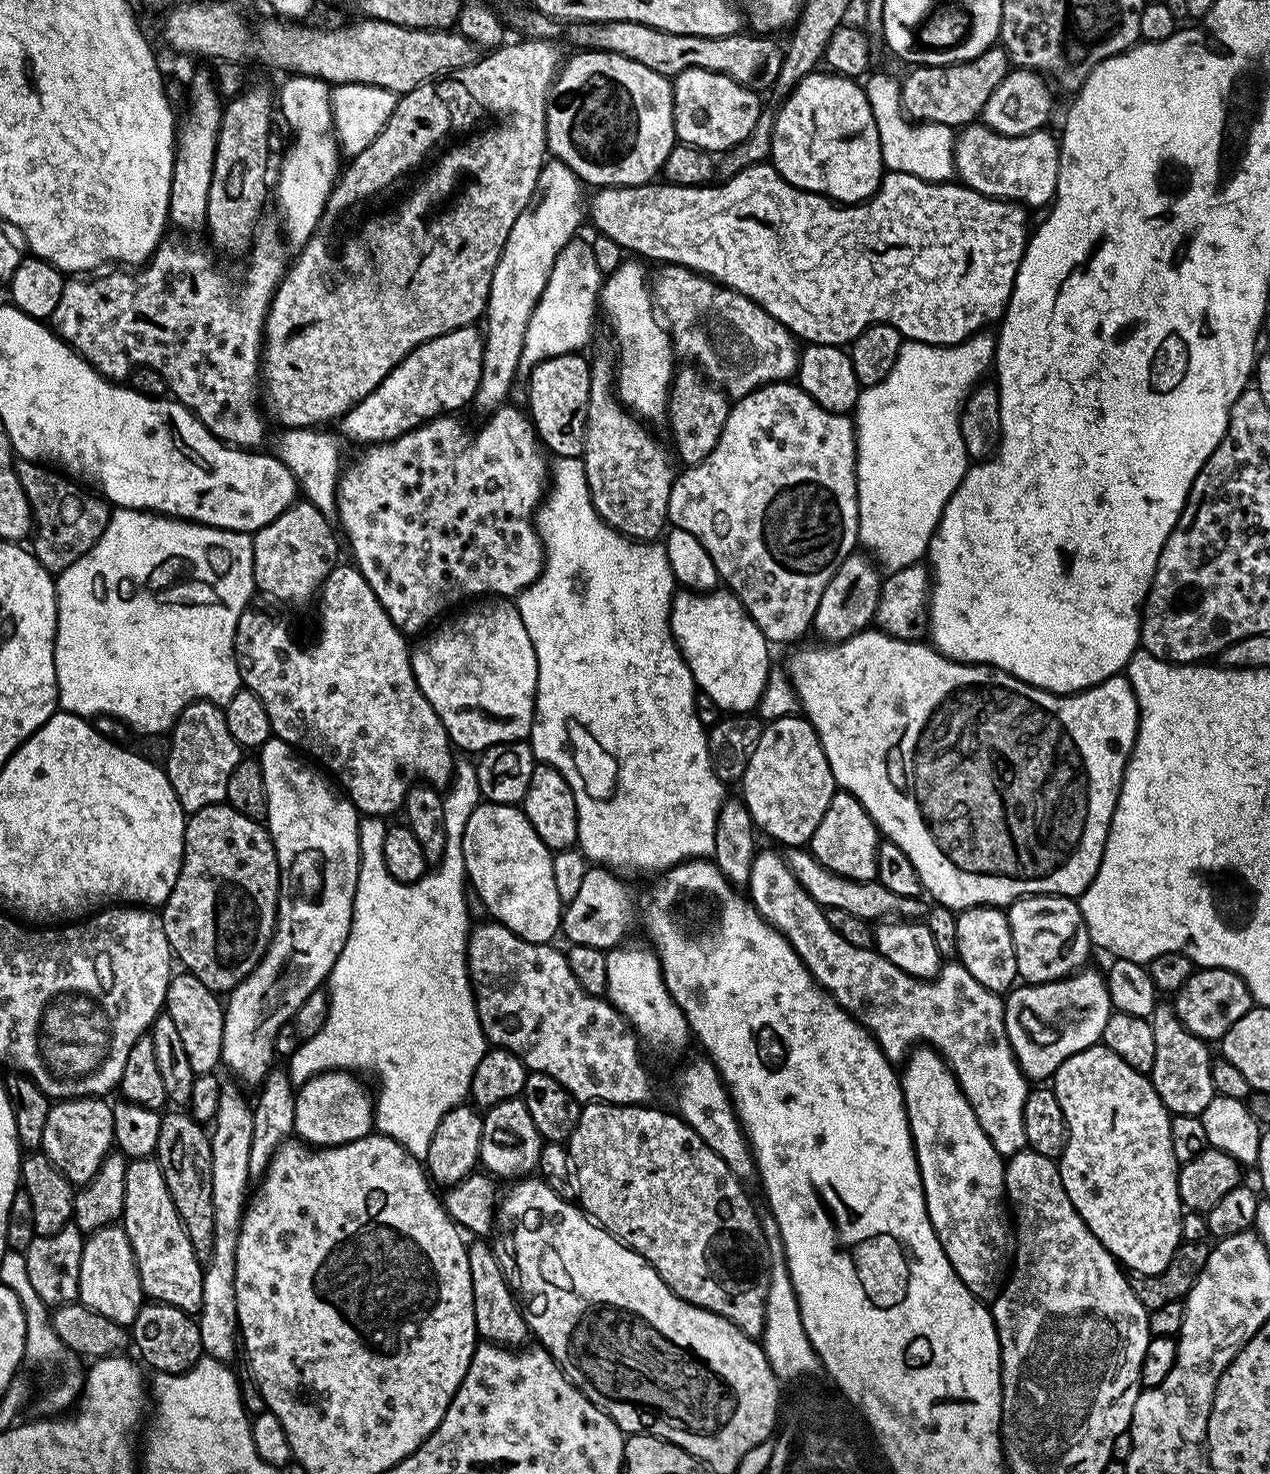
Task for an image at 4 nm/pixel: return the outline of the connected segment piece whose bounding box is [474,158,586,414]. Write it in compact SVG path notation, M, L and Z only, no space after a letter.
M552 158L544 165L544 169L538 174L536 189L532 195L532 201L518 214L514 226L510 230L510 238L506 238L506 246L498 258L498 262L492 271L490 278L490 290L488 291L488 303L486 305L486 321L488 329L483 329L484 358L482 360L482 378L480 388L476 391L475 407L480 407L484 414L491 414L505 403L508 391L516 380L516 372L521 371L520 359L522 358L522 346L526 338L526 326L530 322L530 314L534 314L534 306L538 298L542 298L542 290L546 290L546 282L550 278L550 270L554 268L554 262L563 248L571 240L577 239L580 223L586 220L586 196L584 200L585 185L576 177L574 170L570 170L568 164Z

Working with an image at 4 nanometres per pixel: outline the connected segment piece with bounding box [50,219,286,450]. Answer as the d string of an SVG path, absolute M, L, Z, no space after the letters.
M265 219L263 223L257 227L255 237L250 245L250 253L252 252L252 261L248 264L248 269L244 272L244 277L241 280L231 280L230 277L227 276L226 273L223 272L222 269L219 268L218 265L212 261L213 253L211 251L203 252L200 248L191 248L188 244L183 244L180 240L171 240L171 238L165 238L161 240L160 244L156 248L156 252L153 256L148 260L146 266L141 267L139 270L120 270L124 272L112 272L109 276L100 276L97 280L88 280L92 278L72 278L65 283L64 289L62 290L62 298L58 298L58 306L54 306L54 314L50 317L50 327L53 332L56 333L57 336L60 337L61 340L65 340L67 344L75 350L75 352L80 353L81 356L84 357L86 363L88 363L91 368L95 368L97 372L101 372L105 378L111 380L113 382L124 382L129 379L132 375L132 369L137 366L147 366L153 368L154 370L158 370L158 374L162 374L162 378L166 378L166 382L168 383L168 391L171 393L173 397L179 403L183 404L184 407L189 408L192 411L192 415L196 417L197 421L201 425L204 424L206 427L209 428L210 431L213 432L214 435L217 436L220 440L225 440L228 444L237 444L240 448L252 448L248 450L256 450L260 443L264 440L264 420L266 421L265 413L262 411L262 404L261 401L258 399L258 388L256 392L256 376L257 380L258 377L261 375L262 372L262 345L264 343L264 323L266 322L266 318L268 317L268 307L270 306L270 302L272 301L272 296L276 293L276 285L280 283L281 278L284 276L286 271L286 260L284 264L284 248L286 249L285 241L282 239L282 232L281 229L278 227L277 221L276 224L272 220Z

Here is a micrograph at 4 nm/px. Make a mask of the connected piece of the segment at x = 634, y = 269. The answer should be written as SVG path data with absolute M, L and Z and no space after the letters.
M628 258L618 266L618 270L611 272L603 281L598 308L602 313L602 320L604 316L613 338L616 339L617 346L620 347L618 375L614 391L619 396L621 404L629 412L635 414L641 421L653 422L652 420L663 421L668 411L668 390L672 387L674 375L674 363L672 364L674 349L669 329L658 319L658 312L654 307L654 288L650 283L650 272L648 276L648 272L643 266L645 267L639 259Z

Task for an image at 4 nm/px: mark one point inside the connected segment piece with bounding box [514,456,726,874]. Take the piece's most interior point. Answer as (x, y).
(616, 715)

